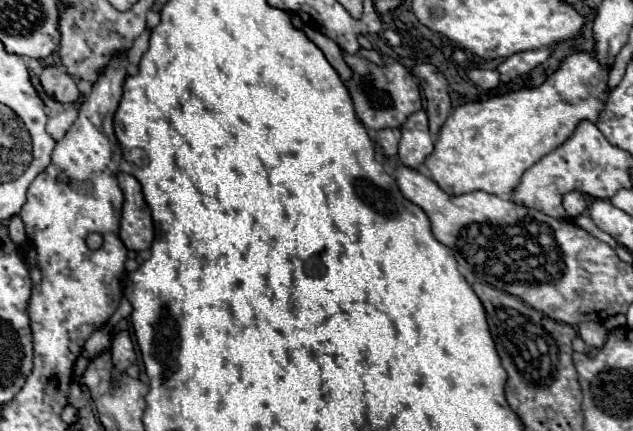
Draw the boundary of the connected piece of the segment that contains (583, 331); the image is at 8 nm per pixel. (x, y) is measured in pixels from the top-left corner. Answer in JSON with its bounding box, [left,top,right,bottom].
[578,321,608,349]

